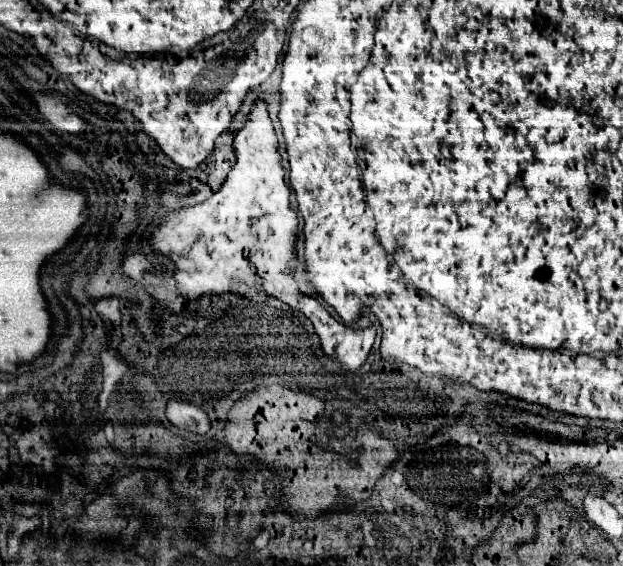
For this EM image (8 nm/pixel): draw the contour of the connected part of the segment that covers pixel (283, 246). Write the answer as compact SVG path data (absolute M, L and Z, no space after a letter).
M258 101L244 129L236 133L234 153L236 163L222 189L198 205L170 211L170 219L160 219L148 237L150 251L170 259L176 265L176 293L184 301L232 293L232 281L240 281L250 287L262 285L266 295L280 299L296 311L302 311L302 315L312 321L314 331L320 337L322 351L336 357L344 373L356 373L366 363L376 329L372 325L366 329L346 327L320 303L300 295L296 289L292 269L296 267L294 245L298 217L290 209L290 189L284 183L278 141L266 103Z

